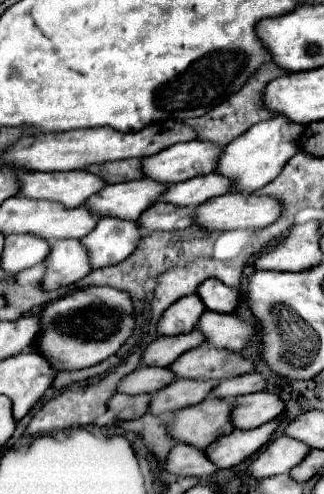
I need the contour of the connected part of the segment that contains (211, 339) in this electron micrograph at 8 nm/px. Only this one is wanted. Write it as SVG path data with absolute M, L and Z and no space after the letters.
M205 310L195 326L203 336L207 336L207 344L213 348L227 348L239 352L255 334L255 328L249 322L243 322L235 314L219 314Z

